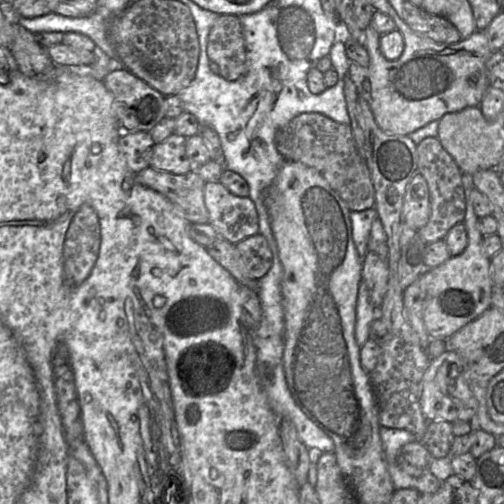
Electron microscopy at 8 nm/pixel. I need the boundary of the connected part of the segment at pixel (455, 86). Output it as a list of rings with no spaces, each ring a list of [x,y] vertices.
[[[392,18],[396,29],[403,35],[404,50],[396,60],[387,60],[379,49],[380,36],[369,24],[364,30],[362,46],[369,56],[369,65],[360,66],[350,62],[348,75],[373,114],[378,127],[387,134],[408,136],[432,121],[439,121],[445,114],[479,106],[492,86],[486,63],[493,54],[485,31],[476,30],[472,35],[453,44],[440,44],[414,32],[401,18]]]

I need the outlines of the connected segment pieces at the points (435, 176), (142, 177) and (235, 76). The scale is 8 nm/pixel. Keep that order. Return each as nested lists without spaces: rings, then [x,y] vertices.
[[[437,137],[423,139],[417,145],[417,172],[427,182],[429,189],[430,216],[428,223],[418,230],[423,242],[430,244],[444,240],[448,231],[456,224],[463,223],[466,211],[466,197],[463,187],[462,172],[452,156],[442,147]]]
[[[147,167],[135,174],[136,181],[170,200],[190,223],[206,224],[209,213],[204,203],[205,181],[196,170],[173,174]]]
[[[240,16],[217,17],[208,35],[207,56],[217,65],[214,73],[226,80],[236,81],[245,76],[248,65]]]

